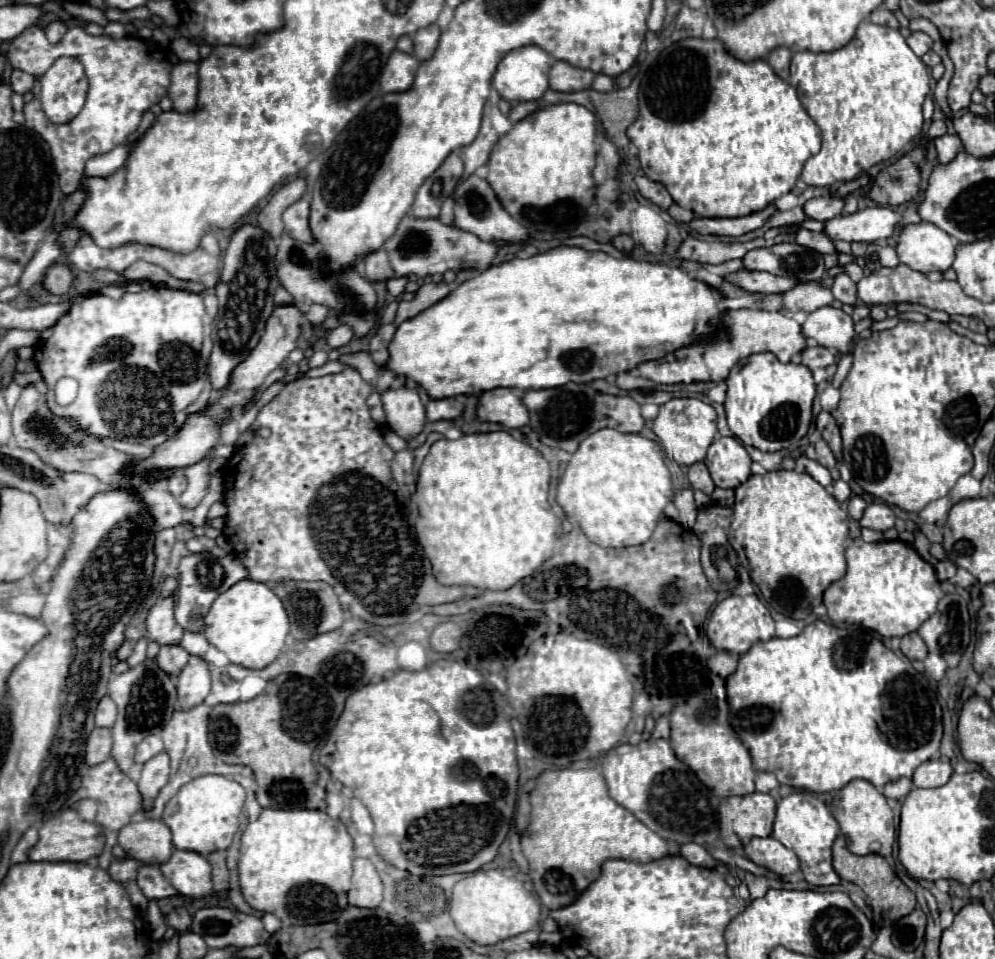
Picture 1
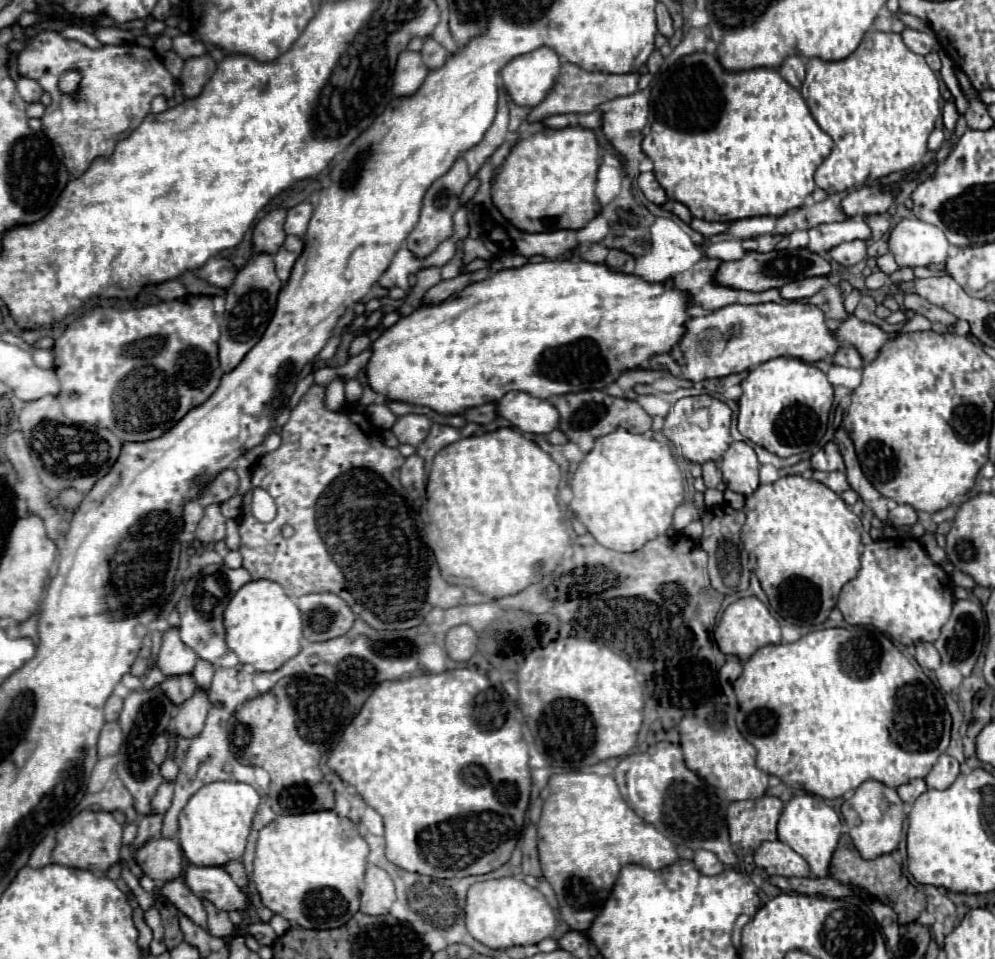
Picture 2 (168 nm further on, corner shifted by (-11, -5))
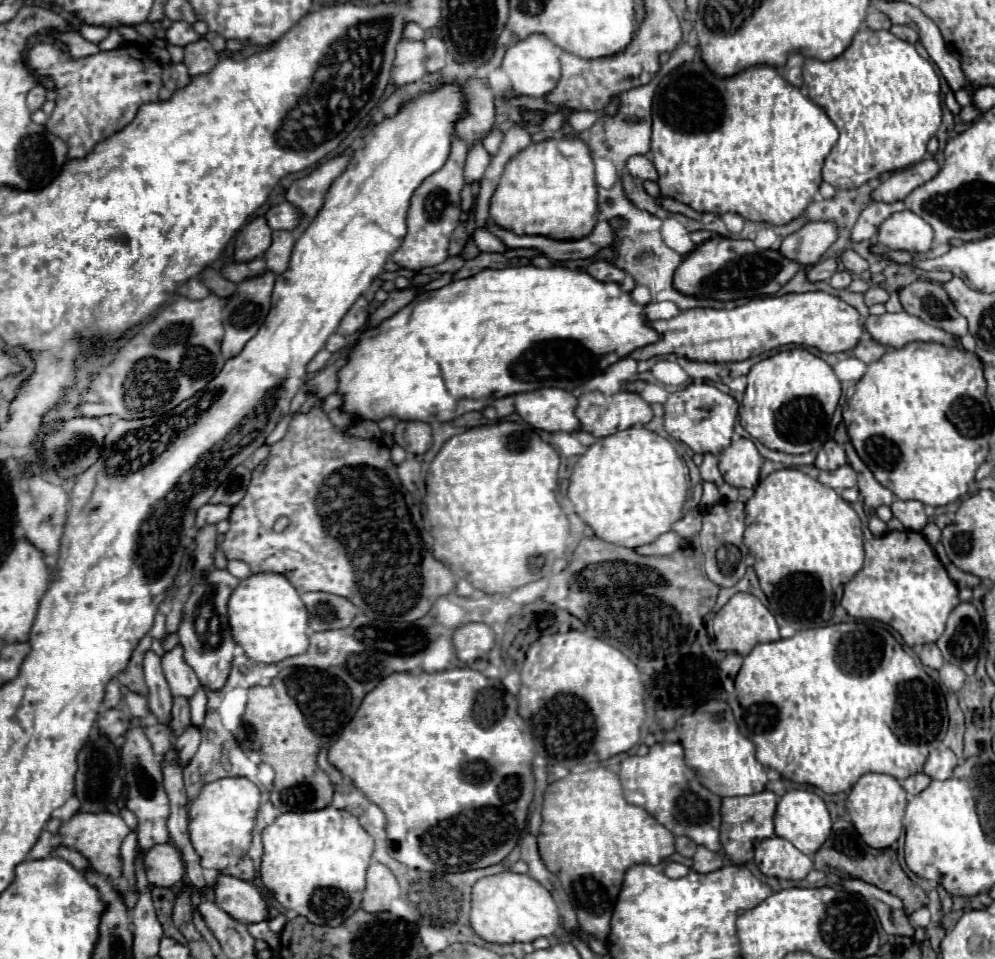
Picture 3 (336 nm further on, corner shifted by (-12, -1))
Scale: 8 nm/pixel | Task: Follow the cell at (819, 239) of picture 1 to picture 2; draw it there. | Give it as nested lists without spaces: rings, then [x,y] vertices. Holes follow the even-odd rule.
[[[843,242],[835,248],[831,248],[827,254],[843,266],[853,266],[865,258],[867,246],[865,246],[865,242]]]

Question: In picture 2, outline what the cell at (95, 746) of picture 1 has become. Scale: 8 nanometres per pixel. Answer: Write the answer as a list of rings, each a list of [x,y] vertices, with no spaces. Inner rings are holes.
[[[107,722],[107,724],[103,726],[103,730],[101,730],[99,744],[97,744],[99,756],[105,758],[105,756],[117,754],[119,748],[121,748],[121,744],[123,744],[123,732],[121,732],[119,724],[117,724],[117,722]]]

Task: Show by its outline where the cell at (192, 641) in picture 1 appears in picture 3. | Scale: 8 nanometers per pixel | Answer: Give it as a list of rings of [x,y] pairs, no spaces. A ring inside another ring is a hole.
[[[200,688],[192,700],[190,700],[190,714],[192,714],[192,726],[202,728],[204,714],[206,714],[206,690]]]

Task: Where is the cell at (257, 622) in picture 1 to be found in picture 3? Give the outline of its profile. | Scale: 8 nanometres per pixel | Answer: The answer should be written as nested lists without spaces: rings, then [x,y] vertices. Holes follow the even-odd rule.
[[[262,572],[240,580],[228,600],[228,620],[236,644],[240,644],[254,662],[274,664],[304,654],[308,648],[308,610],[302,602],[302,594],[296,592],[282,574]]]

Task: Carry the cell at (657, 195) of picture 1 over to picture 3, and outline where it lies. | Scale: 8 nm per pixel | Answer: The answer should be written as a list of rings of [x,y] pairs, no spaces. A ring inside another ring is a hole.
[[[644,154],[630,156],[626,168],[628,168],[628,172],[630,172],[634,178],[638,178],[638,180],[656,180],[656,178],[658,178],[658,172],[656,172],[652,160],[646,158]]]

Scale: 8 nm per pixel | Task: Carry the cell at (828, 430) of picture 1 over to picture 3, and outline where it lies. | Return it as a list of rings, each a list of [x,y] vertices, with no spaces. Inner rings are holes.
[[[846,442],[846,456],[848,456],[848,464],[858,472],[858,490],[860,490],[860,496],[862,496],[862,502],[870,508],[878,508],[882,504],[890,506],[894,502],[894,494],[884,488],[876,478],[874,474],[866,468],[866,464],[858,458],[856,450],[850,446],[850,442]]]

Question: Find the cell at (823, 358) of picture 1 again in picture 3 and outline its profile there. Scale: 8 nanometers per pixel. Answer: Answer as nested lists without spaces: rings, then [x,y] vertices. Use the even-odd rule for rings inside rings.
[[[864,336],[864,338],[858,342],[858,346],[854,348],[854,352],[856,352],[856,356],[858,356],[862,362],[870,364],[870,362],[876,362],[876,360],[886,352],[886,346],[882,346],[880,342],[876,342],[876,340],[870,338],[870,336]]]

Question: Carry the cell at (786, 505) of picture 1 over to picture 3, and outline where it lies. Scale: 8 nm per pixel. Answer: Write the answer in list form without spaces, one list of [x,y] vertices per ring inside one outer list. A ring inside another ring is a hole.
[[[782,468],[768,474],[756,488],[754,496],[746,502],[746,532],[744,544],[754,557],[754,570],[764,590],[770,610],[790,622],[826,624],[836,606],[834,584],[846,584],[864,564],[862,548],[862,522],[854,508],[842,500],[832,488],[820,484],[798,468]]]

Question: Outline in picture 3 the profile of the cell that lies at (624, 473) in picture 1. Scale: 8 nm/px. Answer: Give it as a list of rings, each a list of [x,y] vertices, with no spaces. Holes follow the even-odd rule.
[[[632,426],[628,430],[600,438],[580,456],[570,476],[568,498],[574,504],[576,514],[594,530],[600,540],[624,548],[636,548],[654,542],[664,532],[670,532],[672,524],[682,518],[682,506],[686,502],[688,488],[688,466],[676,454],[674,446],[666,438],[642,426]]]

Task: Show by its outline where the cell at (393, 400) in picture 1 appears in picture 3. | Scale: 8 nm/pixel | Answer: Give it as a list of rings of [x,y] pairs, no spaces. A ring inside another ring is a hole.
[[[398,422],[394,432],[394,442],[402,446],[408,454],[424,454],[432,444],[432,430],[426,422]]]

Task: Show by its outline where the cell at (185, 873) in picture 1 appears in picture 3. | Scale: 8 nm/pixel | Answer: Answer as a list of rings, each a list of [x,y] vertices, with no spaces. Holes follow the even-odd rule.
[[[218,874],[214,880],[214,898],[218,908],[244,924],[254,924],[270,918],[258,888],[240,878]]]

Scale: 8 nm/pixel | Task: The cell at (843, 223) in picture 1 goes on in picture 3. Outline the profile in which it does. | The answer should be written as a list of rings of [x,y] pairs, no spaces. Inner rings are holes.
[[[808,222],[798,232],[786,236],[780,246],[780,254],[800,266],[812,266],[820,262],[824,252],[834,244],[838,226],[834,222]]]

